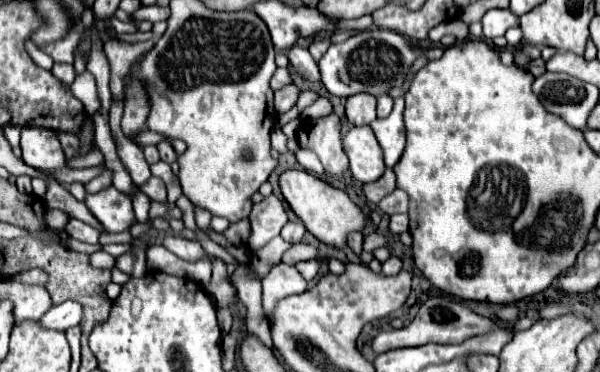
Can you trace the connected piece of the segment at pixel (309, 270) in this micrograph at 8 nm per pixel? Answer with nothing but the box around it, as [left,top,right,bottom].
[296,259,318,281]

